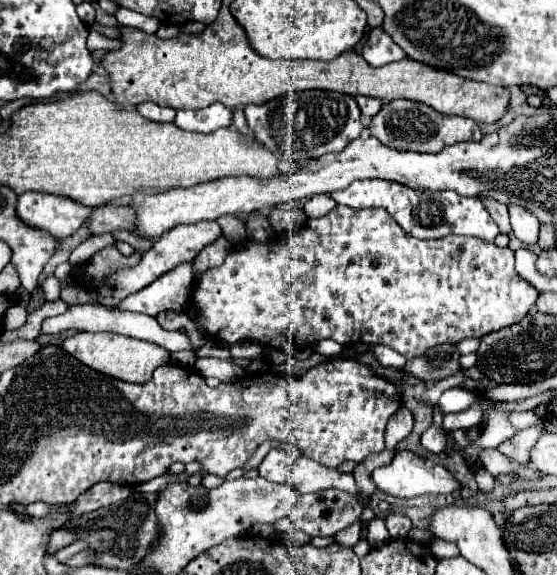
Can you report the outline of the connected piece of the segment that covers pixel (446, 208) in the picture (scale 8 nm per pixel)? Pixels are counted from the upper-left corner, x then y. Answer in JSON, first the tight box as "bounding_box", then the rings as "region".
{"bounding_box":[329,179,499,241],"region":[[[367,179],[353,181],[347,189],[339,193],[329,193],[339,205],[347,205],[353,209],[365,207],[383,207],[397,221],[397,225],[417,239],[439,239],[449,233],[455,235],[471,235],[483,241],[493,241],[499,235],[499,227],[493,223],[485,205],[479,199],[463,197],[455,191],[415,191],[395,181],[383,179]]]}

